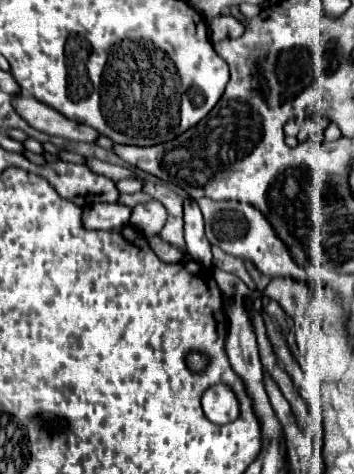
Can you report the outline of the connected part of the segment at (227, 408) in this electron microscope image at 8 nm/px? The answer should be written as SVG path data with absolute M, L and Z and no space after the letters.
M217 385L203 393L203 411L213 423L231 423L239 417L239 399L227 385Z

